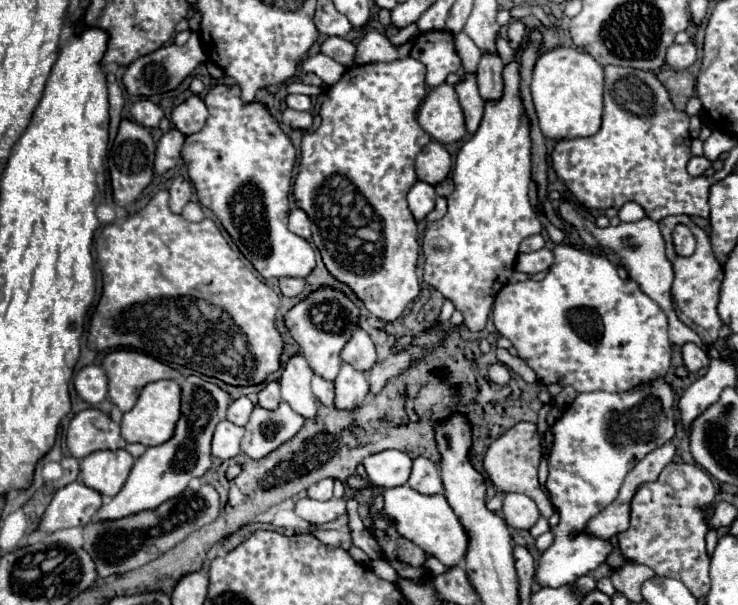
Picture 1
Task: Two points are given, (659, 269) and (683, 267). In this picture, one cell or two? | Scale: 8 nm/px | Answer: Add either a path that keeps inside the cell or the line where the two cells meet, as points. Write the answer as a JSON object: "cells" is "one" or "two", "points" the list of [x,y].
{"cells":"two","points":[[659,223],[661,235],[665,240],[665,255],[674,271],[671,295],[678,318],[686,326],[692,328],[705,344]]}

